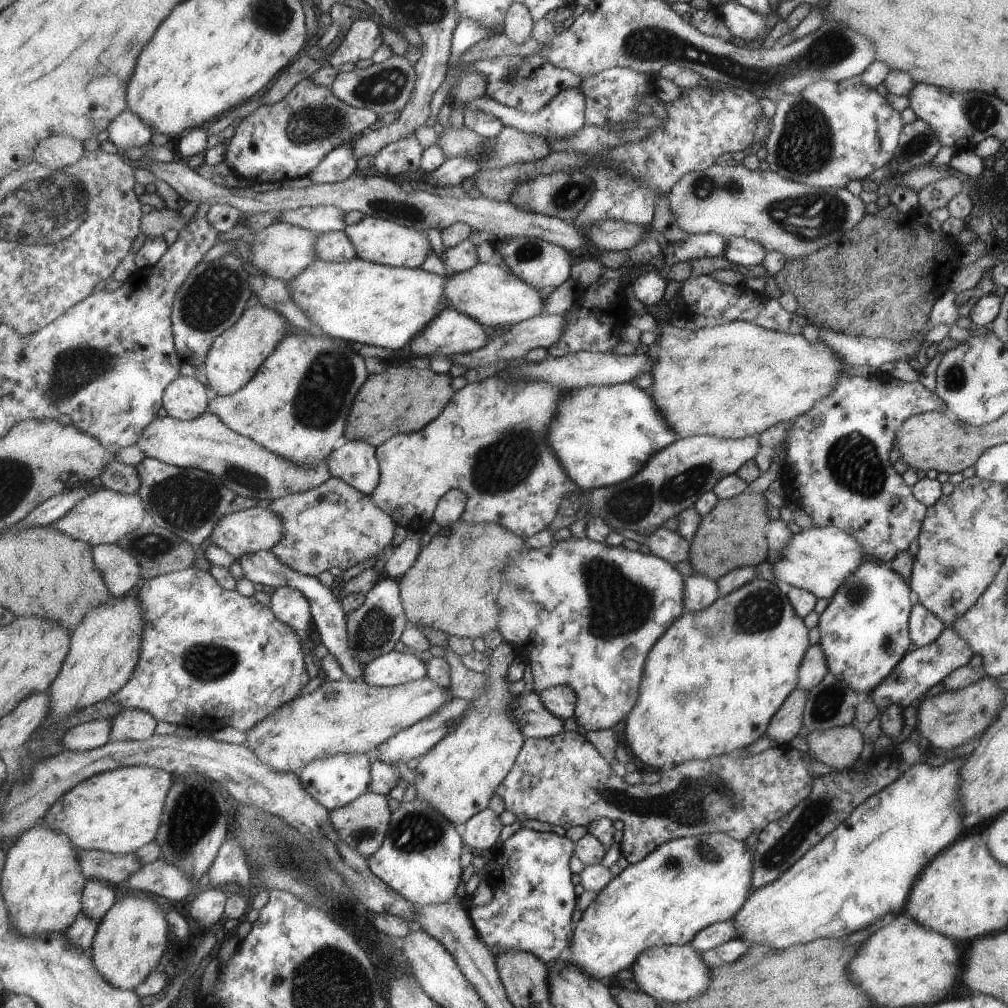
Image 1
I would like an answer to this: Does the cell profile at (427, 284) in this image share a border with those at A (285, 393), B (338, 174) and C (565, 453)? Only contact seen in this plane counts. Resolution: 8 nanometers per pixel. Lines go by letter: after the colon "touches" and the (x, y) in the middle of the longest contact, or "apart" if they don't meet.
A: touches (331, 336)
B: apart
C: apart

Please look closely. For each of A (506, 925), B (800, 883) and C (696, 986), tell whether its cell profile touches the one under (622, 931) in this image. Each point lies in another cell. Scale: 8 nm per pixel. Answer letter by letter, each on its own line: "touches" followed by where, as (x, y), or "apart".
A: touches (569, 943)
B: touches (742, 904)
C: touches (653, 946)

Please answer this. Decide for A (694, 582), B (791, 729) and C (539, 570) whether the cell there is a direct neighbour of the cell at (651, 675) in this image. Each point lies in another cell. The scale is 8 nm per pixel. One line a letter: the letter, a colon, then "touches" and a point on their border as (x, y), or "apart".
A: touches (703, 608)
B: touches (781, 704)
C: touches (674, 619)

